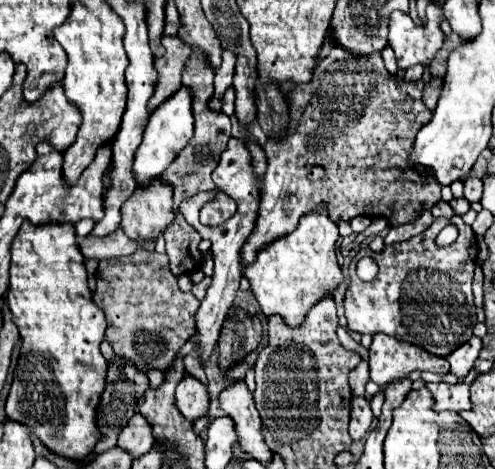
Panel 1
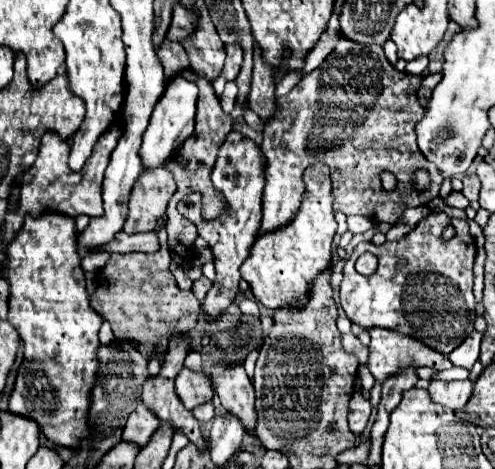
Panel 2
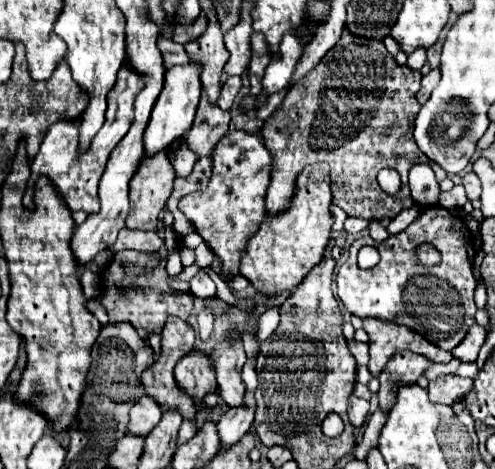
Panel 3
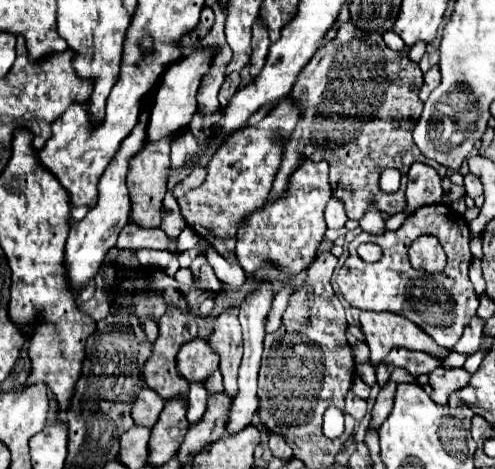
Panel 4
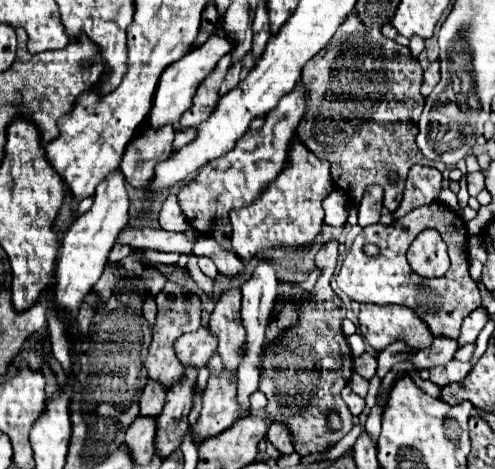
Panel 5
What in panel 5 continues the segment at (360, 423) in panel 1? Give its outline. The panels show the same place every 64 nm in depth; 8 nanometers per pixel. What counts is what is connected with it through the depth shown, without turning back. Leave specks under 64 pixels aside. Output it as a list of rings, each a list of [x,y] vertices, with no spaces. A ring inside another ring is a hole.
[[[346,386],[346,388],[342,390],[342,398],[344,398],[346,406],[350,408],[350,412],[352,412],[354,416],[360,416],[360,414],[364,412],[364,398],[356,396],[356,394],[350,390],[350,386]]]

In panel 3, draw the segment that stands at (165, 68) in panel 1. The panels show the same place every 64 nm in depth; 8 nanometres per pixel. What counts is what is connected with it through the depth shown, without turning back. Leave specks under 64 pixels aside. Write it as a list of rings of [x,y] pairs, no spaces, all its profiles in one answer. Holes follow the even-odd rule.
[[[158,38],[158,46],[160,46],[160,52],[164,56],[164,68],[166,70],[176,66],[176,64],[186,64],[188,62],[188,54],[186,54],[182,44],[172,42],[170,38]]]

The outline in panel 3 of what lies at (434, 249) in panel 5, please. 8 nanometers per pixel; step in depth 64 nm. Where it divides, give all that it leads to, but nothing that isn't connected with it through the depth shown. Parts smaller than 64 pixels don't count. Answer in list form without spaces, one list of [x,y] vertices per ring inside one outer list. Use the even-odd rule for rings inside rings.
[[[428,244],[420,246],[418,252],[416,252],[416,256],[418,256],[420,264],[424,264],[424,266],[434,266],[434,264],[440,262],[440,254],[432,246],[428,246]]]

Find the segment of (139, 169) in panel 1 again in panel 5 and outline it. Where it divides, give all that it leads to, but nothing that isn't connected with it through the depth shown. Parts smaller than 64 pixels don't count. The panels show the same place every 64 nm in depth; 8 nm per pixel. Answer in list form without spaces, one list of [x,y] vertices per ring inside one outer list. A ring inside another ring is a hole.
[[[210,36],[200,48],[192,48],[192,52],[188,52],[188,56],[180,58],[180,62],[174,62],[170,64],[162,76],[160,76],[160,82],[158,82],[158,88],[156,88],[156,96],[154,96],[154,102],[152,102],[152,112],[148,116],[148,124],[150,128],[164,128],[164,126],[174,126],[178,128],[178,122],[180,122],[180,116],[192,108],[192,98],[196,94],[196,88],[198,84],[214,70],[216,62],[232,52],[234,44],[230,42],[228,36]]]

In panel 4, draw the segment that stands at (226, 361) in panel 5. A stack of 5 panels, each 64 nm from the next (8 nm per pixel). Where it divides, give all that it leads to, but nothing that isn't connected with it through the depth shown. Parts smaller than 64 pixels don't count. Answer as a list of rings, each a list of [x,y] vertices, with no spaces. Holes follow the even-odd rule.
[[[238,308],[226,310],[222,316],[216,320],[216,330],[210,338],[212,350],[220,356],[220,374],[224,382],[224,392],[230,398],[236,398],[236,388],[238,388],[238,368],[242,362],[242,328],[238,322]]]

